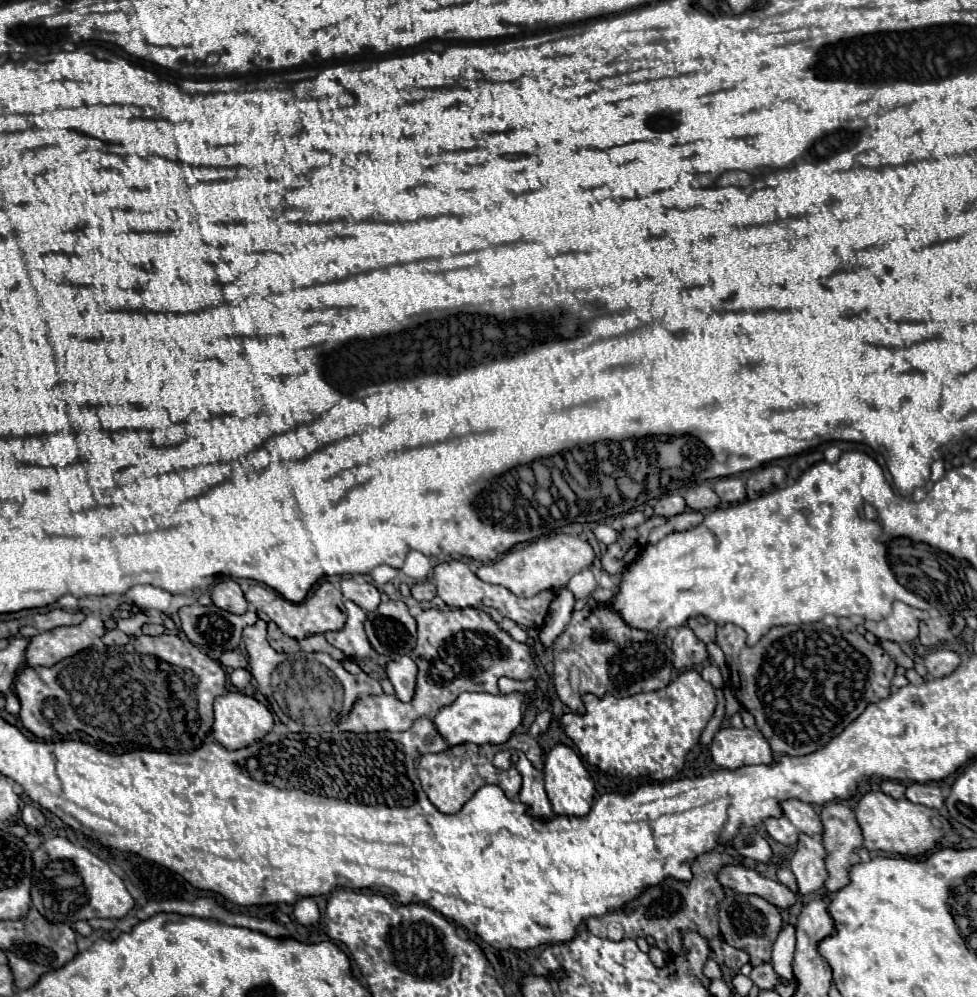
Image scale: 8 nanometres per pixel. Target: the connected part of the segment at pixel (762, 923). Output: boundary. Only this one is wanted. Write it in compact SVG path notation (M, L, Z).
M726 893L726 899L718 905L720 907L720 931L728 945L736 949L744 949L750 953L750 965L760 965L770 961L772 945L782 931L782 917L780 911L758 895L742 895L742 893Z

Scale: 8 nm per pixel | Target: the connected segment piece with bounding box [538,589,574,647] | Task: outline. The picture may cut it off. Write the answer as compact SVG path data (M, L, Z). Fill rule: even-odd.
M562 589L556 593L554 601L550 603L550 611L544 619L544 625L540 627L538 641L544 647L552 647L554 639L564 631L564 627L570 623L570 615L574 609L574 599L568 589Z

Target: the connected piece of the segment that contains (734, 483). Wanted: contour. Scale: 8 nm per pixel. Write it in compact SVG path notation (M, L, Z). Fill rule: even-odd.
M724 477L724 479L716 479L712 483L714 491L718 493L718 497L724 503L740 503L746 499L746 491L744 491L744 481L740 477Z

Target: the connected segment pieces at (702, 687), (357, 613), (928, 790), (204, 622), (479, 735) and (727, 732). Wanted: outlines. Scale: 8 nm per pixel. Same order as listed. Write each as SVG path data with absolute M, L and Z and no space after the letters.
M690 669L678 675L662 691L640 693L640 695L626 697L626 699L614 699L612 695L604 695L602 699L594 695L584 695L584 705L586 705L586 715L574 715L574 713L564 715L562 725L568 737L578 745L582 757L590 765L596 765L602 771L616 775L616 777L654 779L654 773L656 773L656 781L668 781L684 767L688 751L700 741L700 733L714 713L716 693L714 693L714 687L708 681L704 681L698 671Z
M344 601L346 605L346 613L348 613L348 621L344 625L342 631L330 631L326 633L326 641L334 647L338 647L340 651L344 651L344 655L348 659L366 659L366 655L370 653L370 643L366 639L364 633L364 611L352 603L352 601Z
M910 783L906 789L906 799L930 809L940 809L944 805L940 787L928 785L928 783Z
M198 603L182 607L178 615L186 637L214 653L238 649L244 627L258 621L254 611L248 611L246 615L234 615L214 605L204 607Z
M462 693L452 705L442 707L442 711L438 711L438 715L434 717L434 723L448 745L506 743L514 733L514 729L522 723L524 699L526 699L524 693L510 693L510 695Z
M724 727L710 743L710 757L718 767L738 769L744 765L772 763L772 751L756 729Z

